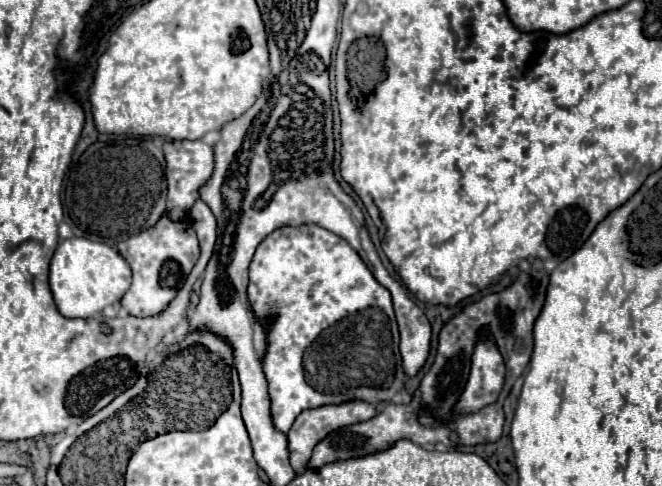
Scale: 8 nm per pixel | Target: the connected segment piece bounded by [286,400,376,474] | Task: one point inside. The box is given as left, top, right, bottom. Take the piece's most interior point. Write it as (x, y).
(312, 425)

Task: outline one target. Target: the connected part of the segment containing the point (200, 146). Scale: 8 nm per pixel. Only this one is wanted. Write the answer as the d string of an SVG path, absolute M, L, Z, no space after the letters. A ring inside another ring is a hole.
M170 140L162 146L166 158L166 182L168 182L168 216L176 222L188 220L190 208L200 198L198 190L208 182L214 170L214 152L212 146L202 140Z

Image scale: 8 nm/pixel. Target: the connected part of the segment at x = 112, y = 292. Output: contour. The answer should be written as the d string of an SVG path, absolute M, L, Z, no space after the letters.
M88 238L62 240L50 262L50 288L54 302L66 318L90 318L102 312L102 308L118 302L130 286L132 272L126 260L108 244Z

